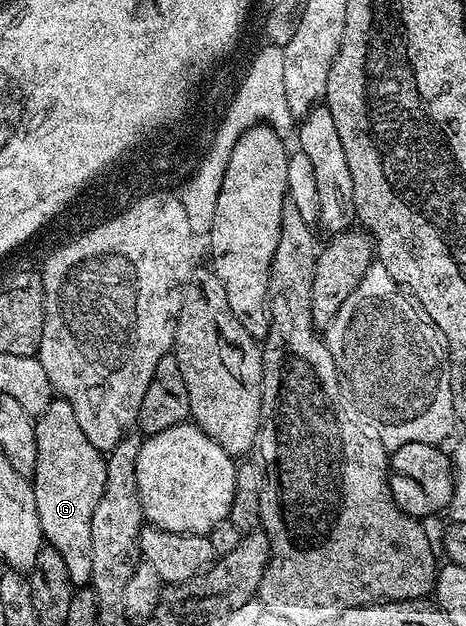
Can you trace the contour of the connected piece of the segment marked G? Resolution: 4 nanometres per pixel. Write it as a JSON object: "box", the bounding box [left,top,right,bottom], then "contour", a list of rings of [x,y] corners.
{"box":[32,397,106,585],"contour":[[[61,397],[50,400],[48,409],[44,409],[44,413],[37,416],[34,428],[36,429],[36,469],[32,476],[32,482],[34,484],[34,496],[36,497],[36,513],[40,517],[43,540],[49,546],[54,547],[56,553],[60,553],[64,565],[68,568],[68,577],[72,579],[75,585],[89,584],[92,577],[92,513],[96,513],[96,504],[100,501],[100,493],[104,493],[104,477],[106,476],[106,461],[103,452],[98,451],[96,445],[92,445],[92,441],[88,441],[88,437],[84,437],[84,429],[80,429],[80,425],[76,421],[76,413],[72,413],[72,405],[68,405],[68,401]]]}

